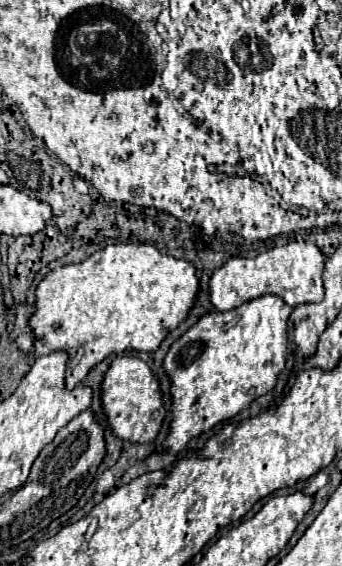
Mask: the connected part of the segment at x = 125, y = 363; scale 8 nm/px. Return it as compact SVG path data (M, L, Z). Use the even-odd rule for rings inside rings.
M115 357L103 375L101 407L113 433L121 441L149 443L157 437L165 419L165 407L159 391L159 381L153 377L149 365L139 357Z

